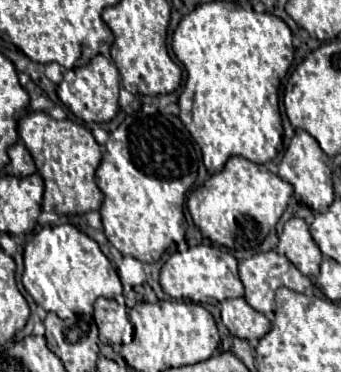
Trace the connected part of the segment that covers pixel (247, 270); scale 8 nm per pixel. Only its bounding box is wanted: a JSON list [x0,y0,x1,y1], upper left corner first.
[240,251,312,321]

